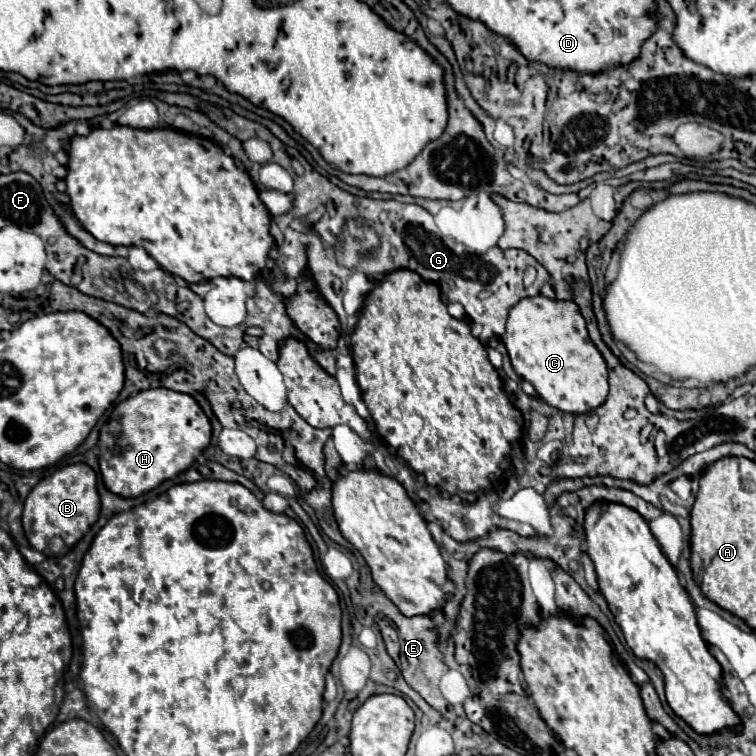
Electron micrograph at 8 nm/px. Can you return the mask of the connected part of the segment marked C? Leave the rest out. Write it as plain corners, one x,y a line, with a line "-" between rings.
543,295
523,297
509,311
503,343
517,375
529,381
551,407
585,415
605,401
609,389
607,365
589,339
585,319
575,301
557,301

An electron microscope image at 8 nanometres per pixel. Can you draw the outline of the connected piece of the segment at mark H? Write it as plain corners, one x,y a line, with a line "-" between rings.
165,387
139,391
137,395
131,395
129,399
121,401
113,409
111,421
107,421
99,431
99,467
103,483
115,495
139,497
159,487
163,481
173,479
179,473
187,471
195,461
195,457
209,445
209,441
211,441
211,423
191,395
171,391

